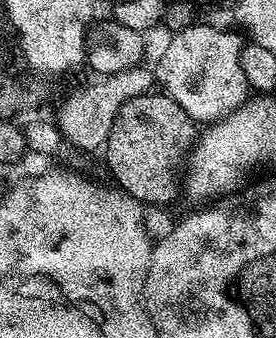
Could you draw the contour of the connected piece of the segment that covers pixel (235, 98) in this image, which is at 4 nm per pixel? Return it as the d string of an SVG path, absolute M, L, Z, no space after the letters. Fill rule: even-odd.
M200 24L180 29L172 36L171 42L153 64L154 81L158 87L195 122L213 122L238 109L249 93L240 66L242 40L235 34Z

